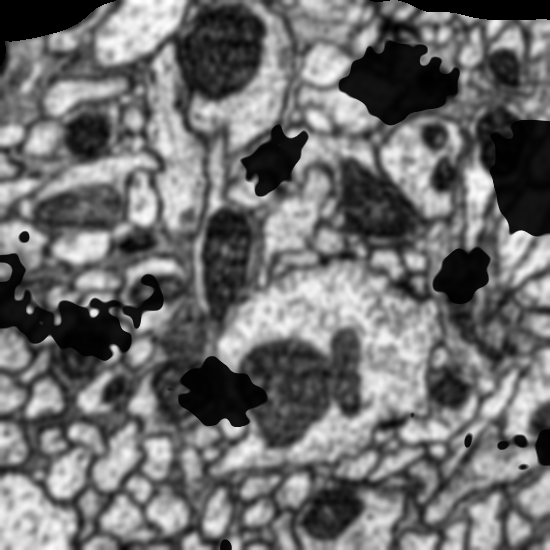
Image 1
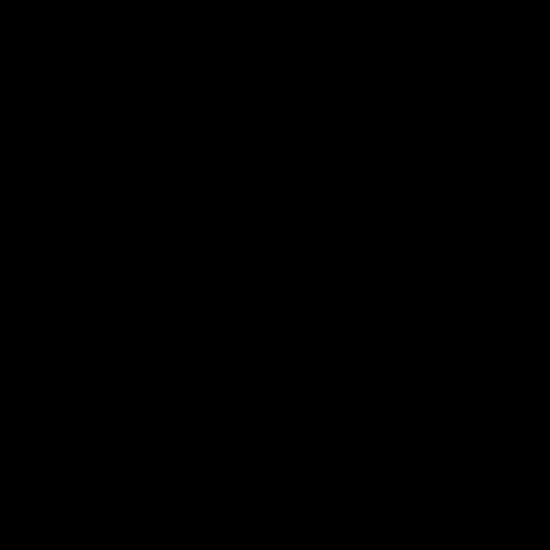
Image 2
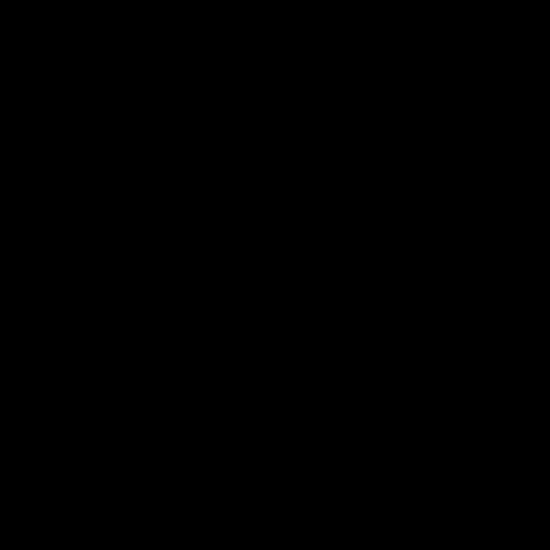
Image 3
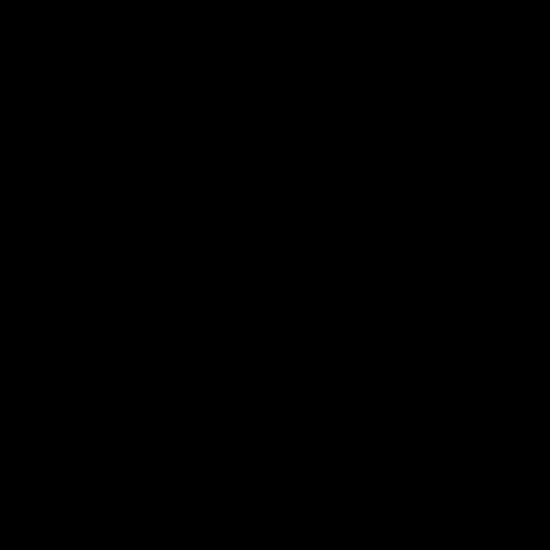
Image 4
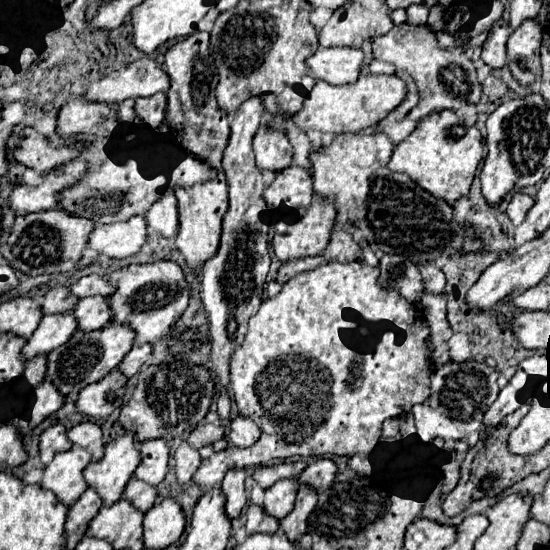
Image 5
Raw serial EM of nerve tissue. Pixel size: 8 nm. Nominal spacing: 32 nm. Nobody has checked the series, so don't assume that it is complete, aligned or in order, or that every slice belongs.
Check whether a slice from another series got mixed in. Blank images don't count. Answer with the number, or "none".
none

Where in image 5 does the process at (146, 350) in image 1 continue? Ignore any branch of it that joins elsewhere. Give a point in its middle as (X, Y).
(141, 354)

